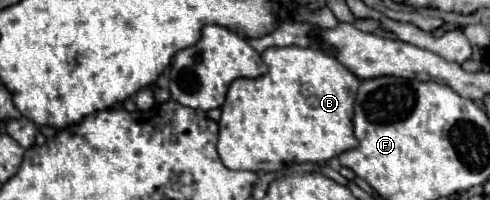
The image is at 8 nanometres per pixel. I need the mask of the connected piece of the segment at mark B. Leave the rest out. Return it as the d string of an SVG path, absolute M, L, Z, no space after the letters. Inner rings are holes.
M267 48L261 56L269 72L261 78L237 78L229 86L227 100L221 106L217 152L227 168L277 172L289 162L327 162L349 148L357 148L357 138L353 136L353 100L357 98L361 80L353 72L333 54L321 52L321 48Z

